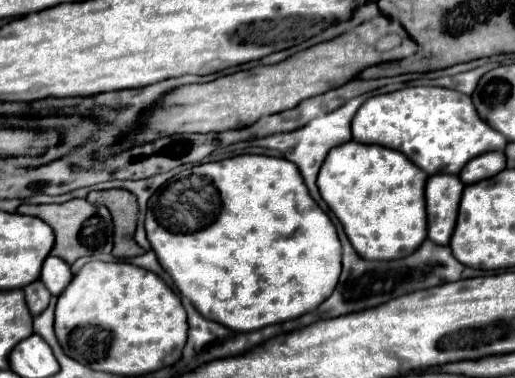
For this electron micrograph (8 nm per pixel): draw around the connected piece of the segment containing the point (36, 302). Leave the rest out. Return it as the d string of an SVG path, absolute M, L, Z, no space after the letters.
M34 281L30 285L24 287L24 293L26 293L26 303L28 303L28 309L32 315L40 315L48 303L50 303L50 291L46 289L46 285L42 285L42 281Z

